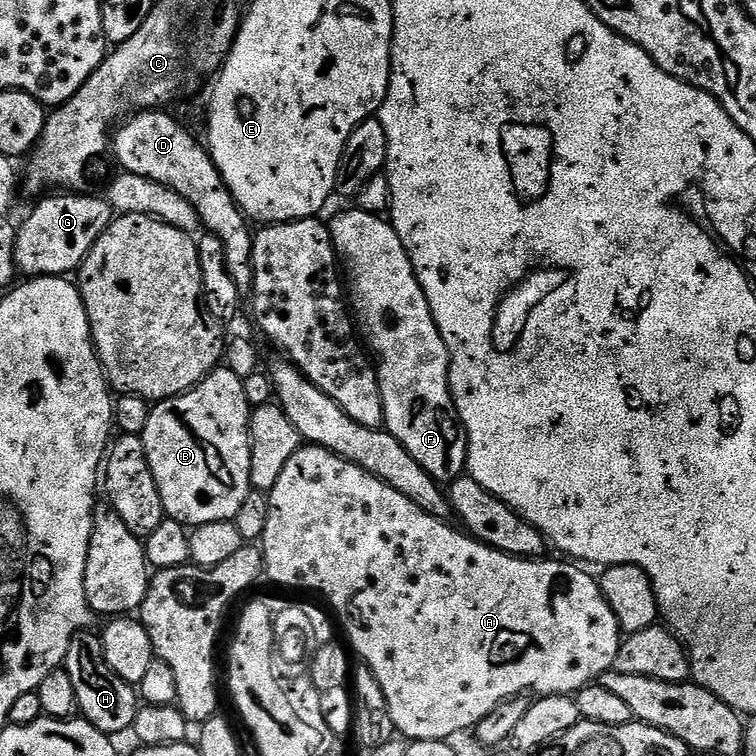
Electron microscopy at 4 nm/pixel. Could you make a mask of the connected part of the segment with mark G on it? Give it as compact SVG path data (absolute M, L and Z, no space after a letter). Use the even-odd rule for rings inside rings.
M100 194L45 195L45 200L24 221L19 221L16 230L16 267L25 277L67 277L79 269L94 242L98 242L114 219L112 203L103 195L96 195Z

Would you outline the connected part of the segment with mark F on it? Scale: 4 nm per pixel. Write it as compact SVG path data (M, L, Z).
M357 207L351 211L340 212L330 220L328 232L332 236L336 259L346 281L346 300L351 315L363 343L374 357L384 407L384 428L394 438L398 438L402 446L406 446L406 454L410 454L410 458L414 458L414 462L418 462L426 474L441 482L451 482L465 475L468 466L468 435L452 401L452 391L448 389L450 354L446 350L446 342L442 342L442 334L434 322L430 302L426 302L426 294L414 274L414 266L406 254L406 246L402 246L402 238L398 238L391 223L383 215L364 212Z

